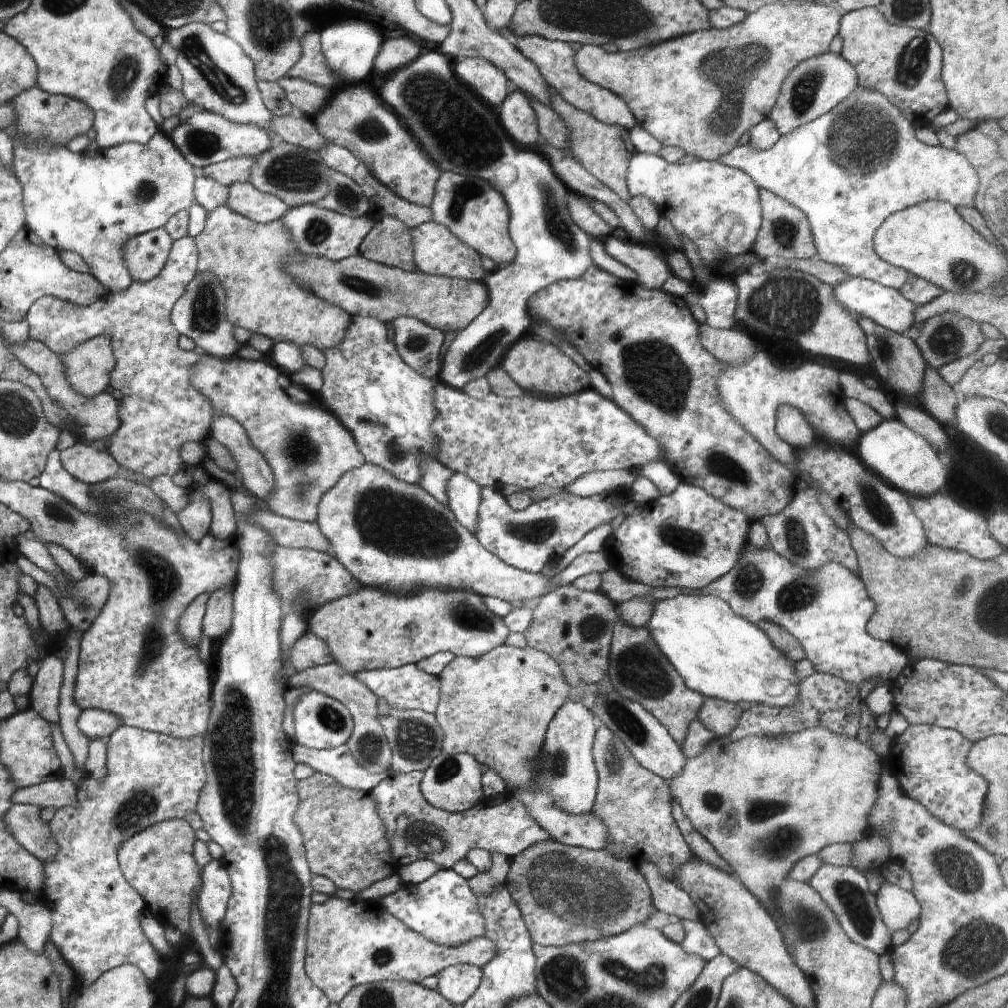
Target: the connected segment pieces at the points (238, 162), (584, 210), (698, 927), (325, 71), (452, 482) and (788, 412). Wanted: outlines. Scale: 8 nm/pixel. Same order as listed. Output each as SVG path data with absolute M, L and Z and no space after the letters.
M238 156L228 158L222 162L205 166L200 172L206 178L216 180L218 184L230 186L232 183L248 183L251 176L252 167L256 164L260 156Z
M571 194L568 196L567 204L570 216L586 234L590 234L594 239L604 241L614 229L592 210L588 201L581 195Z
M686 918L680 920L680 924L686 932L684 940L680 943L686 954L698 954L700 958L706 960L706 963L720 954L717 942L714 942L704 923L692 922L690 918Z
M306 32L300 38L300 46L302 46L302 58L298 59L298 62L285 76L306 80L316 86L332 87L332 82L338 84L338 80L334 78L338 74L326 66L326 58L324 58L321 48L320 32Z
M458 471L452 474L450 480L446 482L448 508L454 513L455 519L471 535L476 532L482 488L483 486L478 482L474 482L470 476Z
M780 406L776 412L776 434L792 449L804 450L814 442L815 431L806 416L794 406Z

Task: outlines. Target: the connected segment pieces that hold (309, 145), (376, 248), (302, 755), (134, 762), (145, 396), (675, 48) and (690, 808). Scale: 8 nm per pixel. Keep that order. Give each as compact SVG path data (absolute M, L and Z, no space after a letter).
M301 113L274 116L270 120L275 140L282 140L319 153L326 146L326 138L314 128L313 121Z
M393 216L375 221L358 248L358 256L408 272L417 270L410 229Z
M296 744L293 759L296 765L306 764L352 790L371 791L385 777L385 774L372 774L364 770L345 744L332 749L312 749Z
M119 726L108 738L107 770L102 782L85 776L76 796L78 804L59 808L48 823L54 842L58 842L56 860L42 863L47 875L46 894L41 900L52 912L50 936L56 948L64 948L64 962L72 966L79 986L90 986L102 973L122 965L136 965L144 974L148 985L160 975L162 957L142 930L141 914L145 901L130 884L121 870L118 852L130 838L164 820L185 820L194 831L202 830L202 820L196 810L202 786L206 784L203 765L205 734L194 738L174 738L136 726Z
M188 236L179 238L173 241L168 260L156 278L148 282L133 282L120 294L106 293L100 301L90 306L80 306L54 296L45 296L34 302L25 317L29 326L29 339L43 342L58 355L76 350L92 337L106 334L110 338L117 359L112 372L112 388L120 390L123 396L118 400L121 402L121 428L110 437L107 451L122 466L149 479L157 475L173 477L183 464L180 458L182 446L186 442L200 443L208 438L214 420L212 402L192 386L189 380L192 366L198 364L205 354L180 349L180 334L171 321L172 307L182 296L186 284L194 278L197 258L195 239Z
M769 2L756 12L748 13L730 28L696 30L630 52L611 53L600 46L576 44L574 62L588 82L611 90L622 98L637 124L663 146L678 147L684 154L718 162L718 158L738 146L744 132L769 118L782 82L788 78L790 70L801 62L828 52L830 42L839 32L840 19L835 5L786 6Z
M815 726L808 730L800 730L794 734L782 734L778 738L764 735L749 735L742 740L732 740L730 735L716 737L712 740L702 754L686 758L686 764L678 776L671 778L669 789L671 795L680 803L681 809L688 817L688 820L694 825L694 828L710 842L720 855L720 858L730 866L730 870L741 884L748 888L760 902L767 907L769 913L774 912L774 904L770 904L772 896L776 896L778 886L790 879L790 870L794 864L798 864L802 858L808 855L816 855L822 848L830 844L844 844L844 842L858 842L871 832L870 827L870 810L874 810L874 804L878 800L878 789L880 786L880 773L884 766L884 759L874 752L867 743L862 743L856 738L846 738L838 736L826 728Z

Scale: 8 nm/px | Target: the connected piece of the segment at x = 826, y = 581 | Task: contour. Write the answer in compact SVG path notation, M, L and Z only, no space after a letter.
M747 543L742 558L732 566L732 570L702 590L676 586L650 588L631 582L612 567L600 574L600 580L600 591L613 599L616 605L642 596L658 599L674 598L680 594L717 596L728 603L734 614L752 624L768 621L787 630L800 642L806 659L814 664L815 672L838 676L856 686L857 690L863 682L871 679L877 681L876 686L889 685L909 663L904 650L868 635L867 625L875 614L875 603L866 593L866 586L858 575L851 574L836 562L828 562L814 572L806 572L794 566L788 558L776 554L770 544L766 548L756 548L754 544Z

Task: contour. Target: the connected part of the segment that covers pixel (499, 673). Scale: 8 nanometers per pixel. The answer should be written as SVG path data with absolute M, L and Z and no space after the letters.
M506 644L494 647L480 658L455 656L454 660L443 668L439 674L439 704L435 715L443 730L442 751L446 753L468 753L486 770L492 770L504 780L506 792L518 798L530 818L542 826L550 838L565 845L586 849L606 849L608 844L608 826L594 816L588 814L566 814L558 806L554 806L552 796L542 792L540 788L530 786L532 780L538 780L539 769L543 766L542 746L546 738L546 729L558 709L566 702L570 686L560 670L558 662L550 658L550 654L534 648L514 648Z

